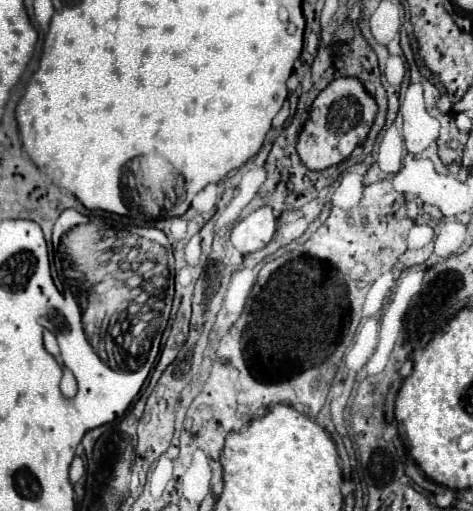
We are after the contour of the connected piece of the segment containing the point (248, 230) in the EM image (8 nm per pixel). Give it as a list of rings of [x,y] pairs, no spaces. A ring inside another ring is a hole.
[[[260,207],[234,225],[230,241],[242,255],[248,255],[266,247],[272,241],[274,231],[276,231],[276,217],[272,207]]]

